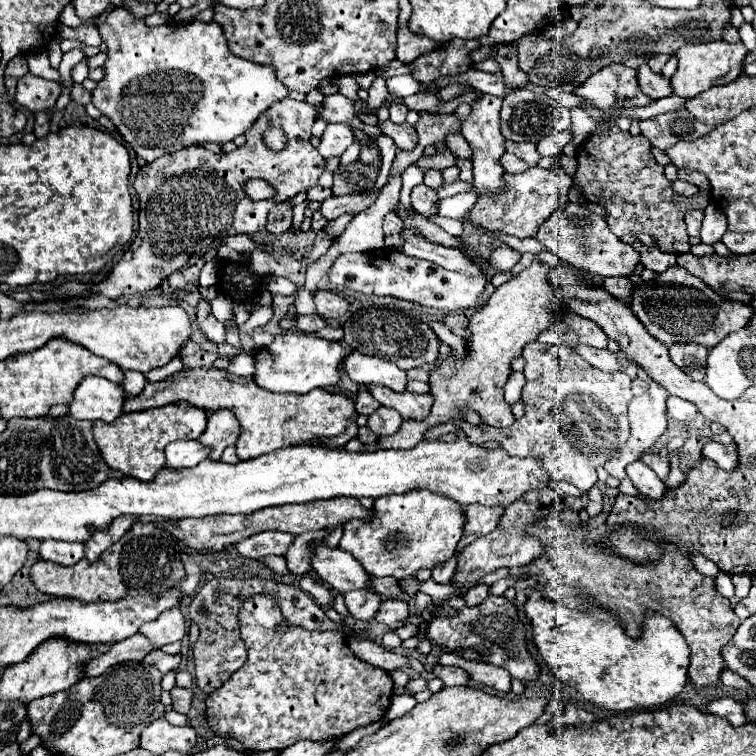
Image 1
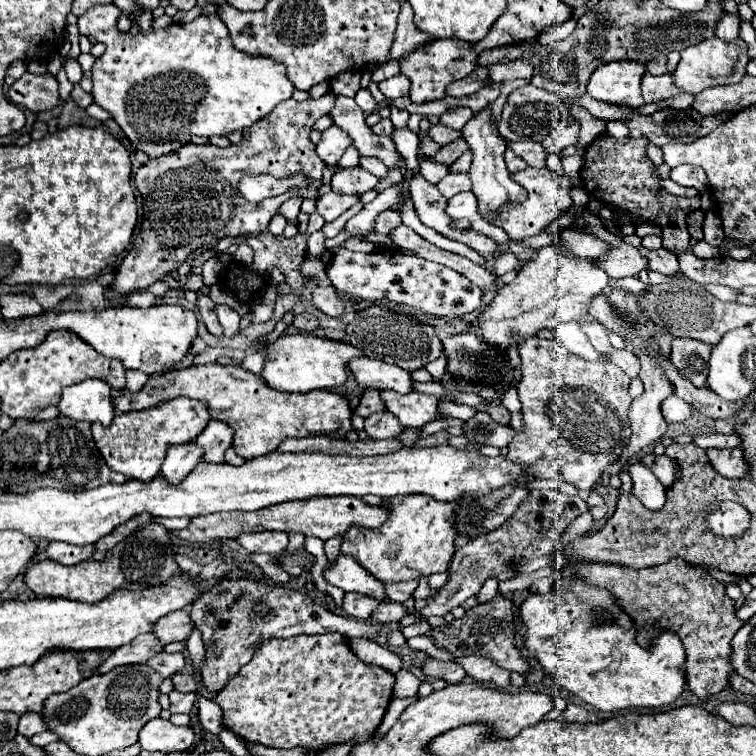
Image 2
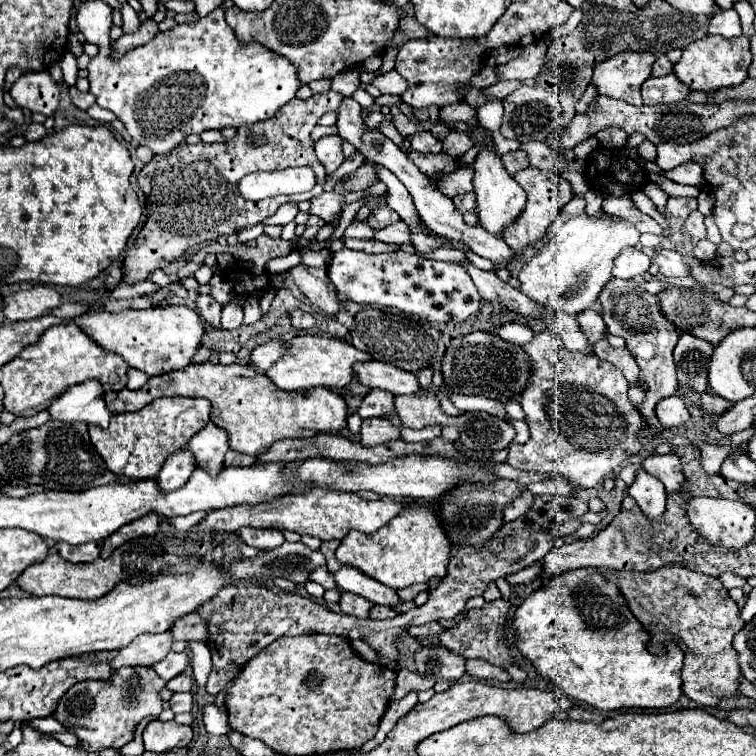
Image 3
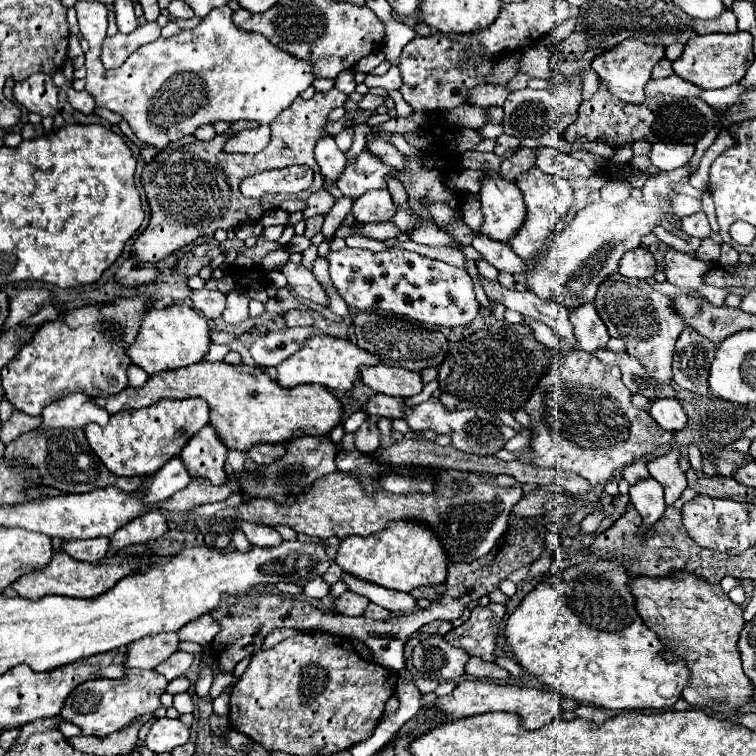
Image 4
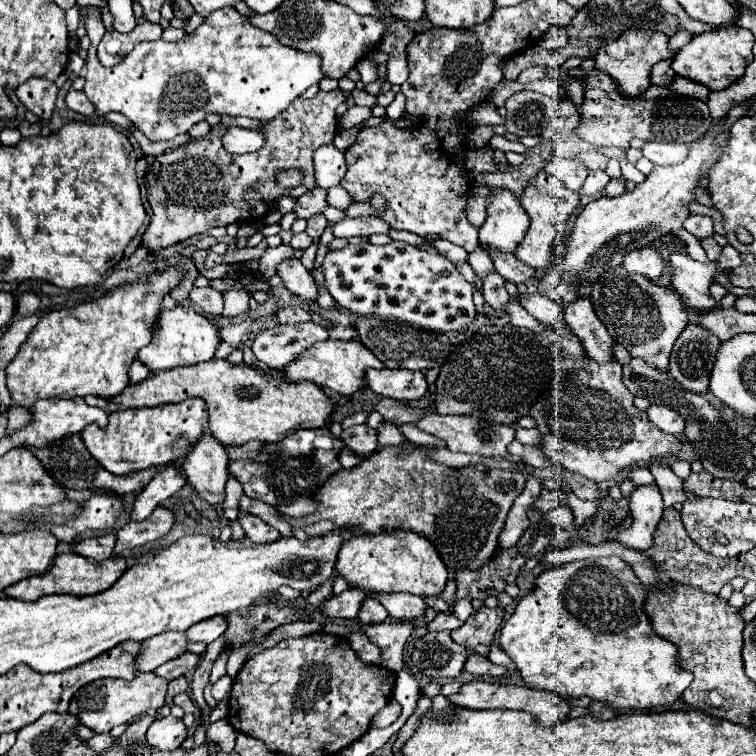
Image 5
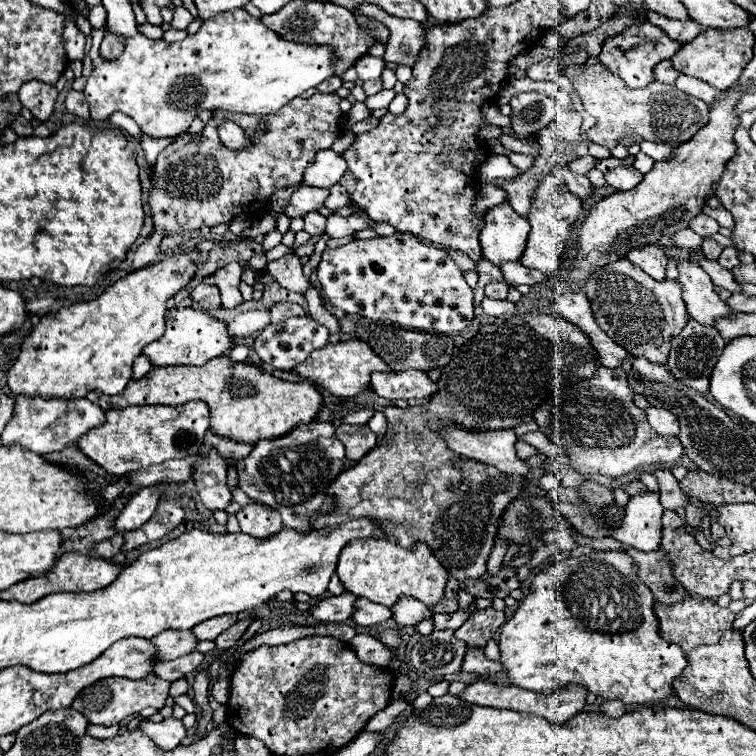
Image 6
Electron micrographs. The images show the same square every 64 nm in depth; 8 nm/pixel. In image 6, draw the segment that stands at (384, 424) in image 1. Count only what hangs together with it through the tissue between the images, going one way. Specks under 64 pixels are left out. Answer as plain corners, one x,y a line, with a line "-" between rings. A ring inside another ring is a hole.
340,424
336,428
336,436
340,438
340,442
344,442
346,458
352,462
362,460
378,444
376,434
364,424
356,424
356,426

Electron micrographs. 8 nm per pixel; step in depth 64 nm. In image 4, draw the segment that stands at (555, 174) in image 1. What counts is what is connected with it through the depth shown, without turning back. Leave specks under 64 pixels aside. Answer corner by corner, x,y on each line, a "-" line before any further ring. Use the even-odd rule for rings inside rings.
532,168
528,172
524,172
518,178
518,188
524,194
524,202
526,202
526,224
524,230
520,230
512,240
510,240
510,248
522,258
522,260
538,260
540,252
546,250
546,244
550,240
550,236
556,232
556,222
566,218
568,210
574,206
576,198
574,198
574,190
570,188
570,184
566,180
560,180
556,176
548,176
544,172
540,172
538,168

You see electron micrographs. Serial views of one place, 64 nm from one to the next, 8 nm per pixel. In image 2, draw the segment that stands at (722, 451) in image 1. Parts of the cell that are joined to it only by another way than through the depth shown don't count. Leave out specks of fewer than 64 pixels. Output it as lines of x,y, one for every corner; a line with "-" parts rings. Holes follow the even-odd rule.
710,448
706,450
710,464
714,466
716,472
720,472
726,478
746,478
750,474
750,464
744,458
744,452
740,448
730,448
730,450
716,450

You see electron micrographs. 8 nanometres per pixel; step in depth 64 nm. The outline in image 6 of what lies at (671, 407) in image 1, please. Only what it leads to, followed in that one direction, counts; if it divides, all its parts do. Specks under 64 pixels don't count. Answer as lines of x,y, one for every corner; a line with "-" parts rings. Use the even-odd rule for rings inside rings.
650,406
650,408
646,410
646,414
648,414
648,424
650,424
658,434
674,434
674,436
676,436
676,432
680,430
676,416
670,414
668,410

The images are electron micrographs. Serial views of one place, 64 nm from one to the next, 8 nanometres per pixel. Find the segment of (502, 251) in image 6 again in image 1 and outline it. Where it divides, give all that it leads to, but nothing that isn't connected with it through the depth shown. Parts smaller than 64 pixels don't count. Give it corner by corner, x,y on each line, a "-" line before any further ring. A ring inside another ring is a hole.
484,94
474,106
472,114
462,122
462,136
470,144
474,156
472,156
472,172
474,172
474,190
478,196
494,196
500,194
506,188
504,180
504,168
502,168
502,154
504,150
504,136
500,134
500,106
502,98

